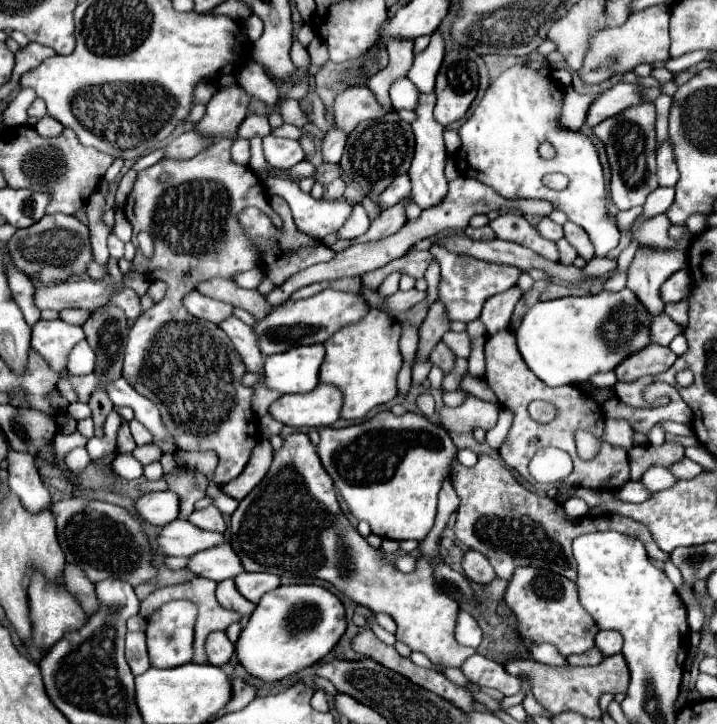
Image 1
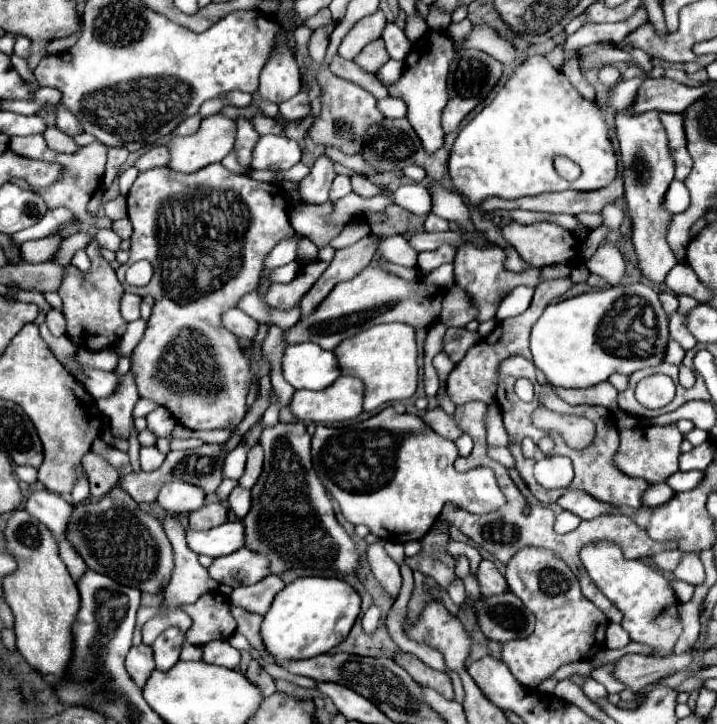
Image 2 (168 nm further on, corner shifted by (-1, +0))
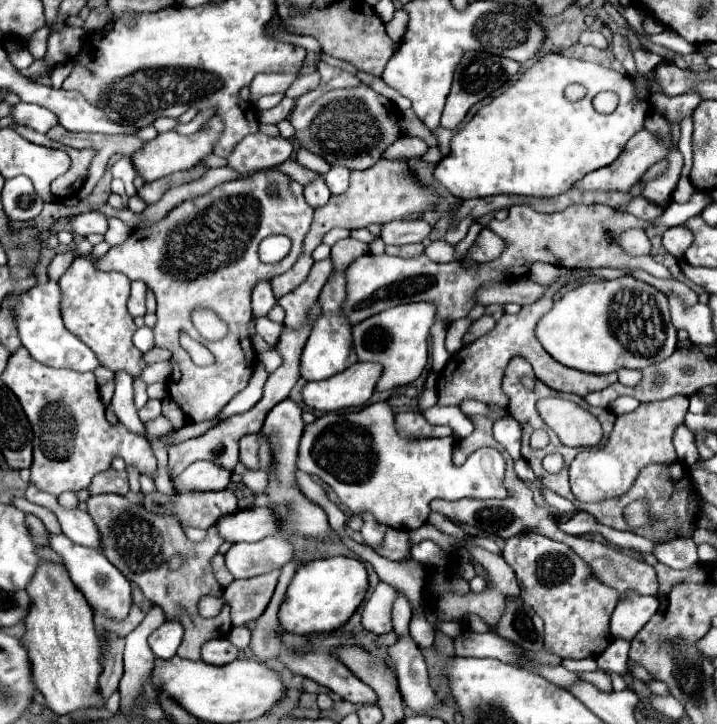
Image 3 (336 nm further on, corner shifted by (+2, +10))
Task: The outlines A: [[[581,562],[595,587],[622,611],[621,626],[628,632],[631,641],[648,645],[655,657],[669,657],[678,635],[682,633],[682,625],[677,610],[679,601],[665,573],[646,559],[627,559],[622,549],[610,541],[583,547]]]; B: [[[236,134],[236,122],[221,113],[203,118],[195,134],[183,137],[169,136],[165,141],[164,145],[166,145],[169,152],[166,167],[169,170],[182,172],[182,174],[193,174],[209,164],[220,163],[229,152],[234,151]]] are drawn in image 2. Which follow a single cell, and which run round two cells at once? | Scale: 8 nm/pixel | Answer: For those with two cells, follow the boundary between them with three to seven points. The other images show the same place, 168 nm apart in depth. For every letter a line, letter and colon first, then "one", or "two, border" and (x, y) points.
A: one
B: one

